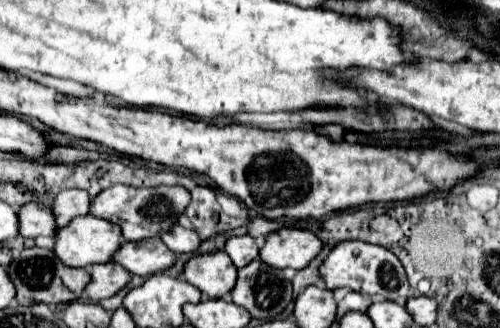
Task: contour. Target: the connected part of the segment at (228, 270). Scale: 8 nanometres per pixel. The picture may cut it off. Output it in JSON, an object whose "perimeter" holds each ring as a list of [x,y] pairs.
{"perimeter":[[[226,252],[198,254],[184,268],[186,280],[196,286],[204,298],[222,298],[236,284],[236,266]]]}

